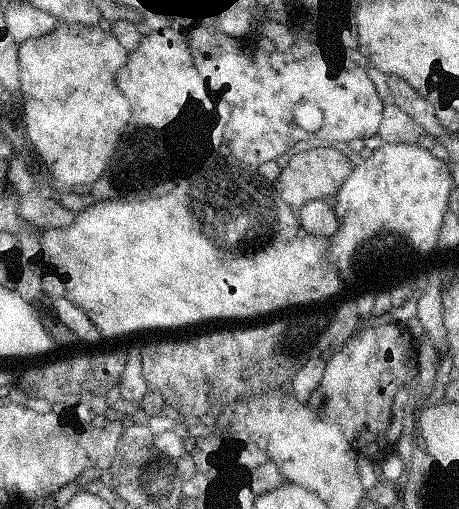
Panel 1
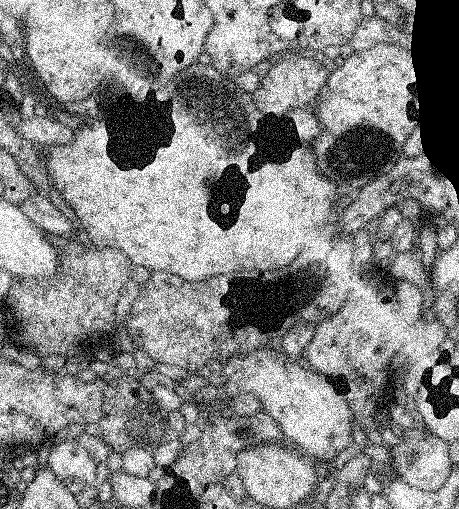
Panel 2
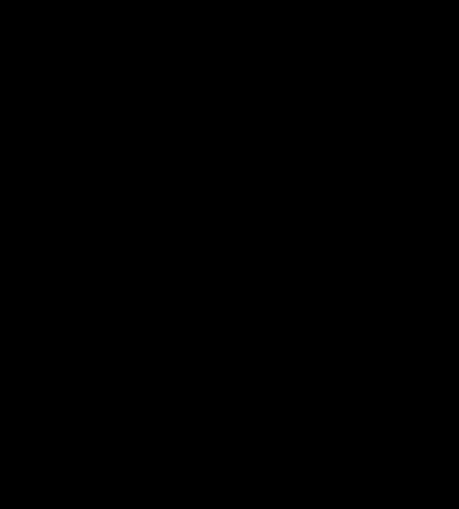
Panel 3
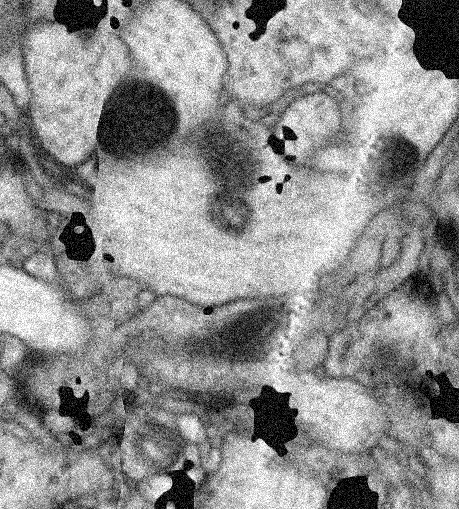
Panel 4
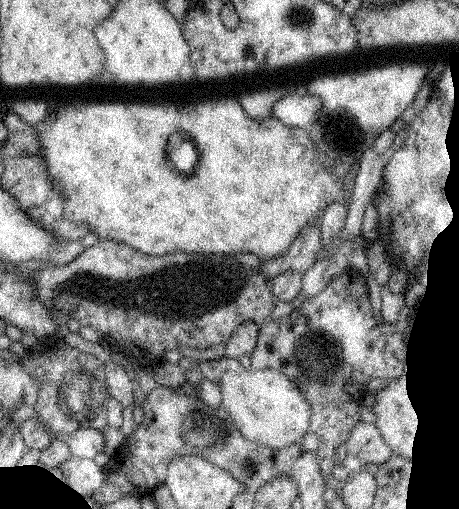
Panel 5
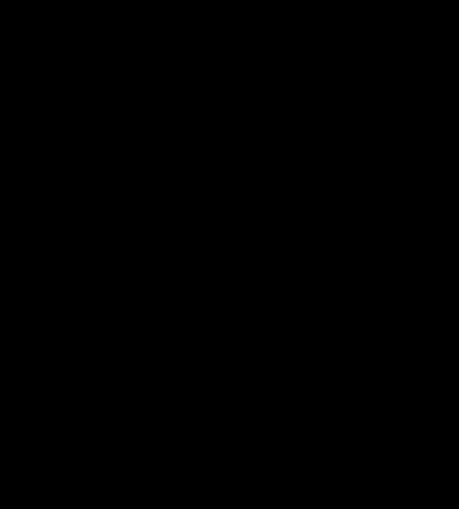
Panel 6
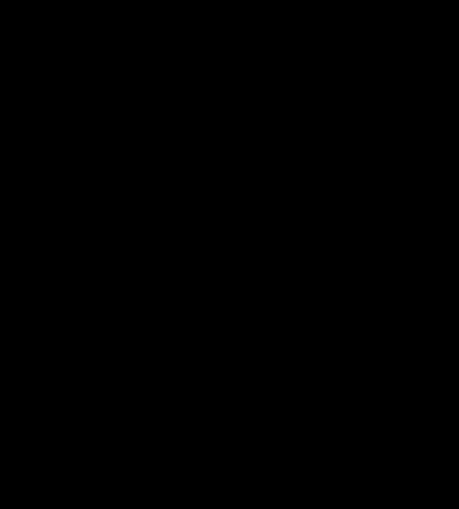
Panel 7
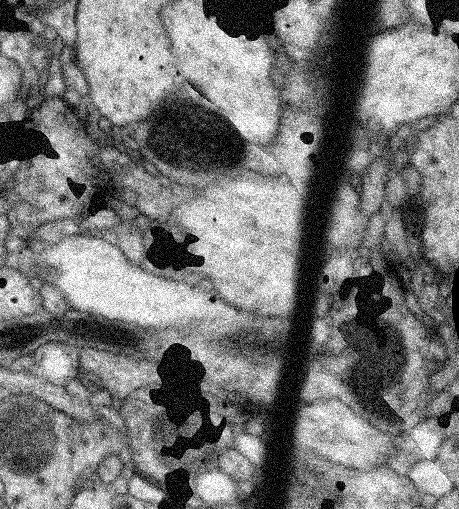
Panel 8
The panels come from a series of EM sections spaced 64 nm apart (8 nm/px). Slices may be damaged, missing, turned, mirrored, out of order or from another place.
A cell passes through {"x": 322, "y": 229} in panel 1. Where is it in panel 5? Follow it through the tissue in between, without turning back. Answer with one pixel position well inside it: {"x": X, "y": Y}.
{"x": 300, "y": 111}

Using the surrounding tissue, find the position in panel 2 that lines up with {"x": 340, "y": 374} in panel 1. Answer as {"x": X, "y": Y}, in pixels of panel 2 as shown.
{"x": 331, "y": 330}

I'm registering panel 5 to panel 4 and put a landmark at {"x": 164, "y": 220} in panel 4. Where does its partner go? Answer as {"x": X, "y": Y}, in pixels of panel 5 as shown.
{"x": 112, "y": 162}

